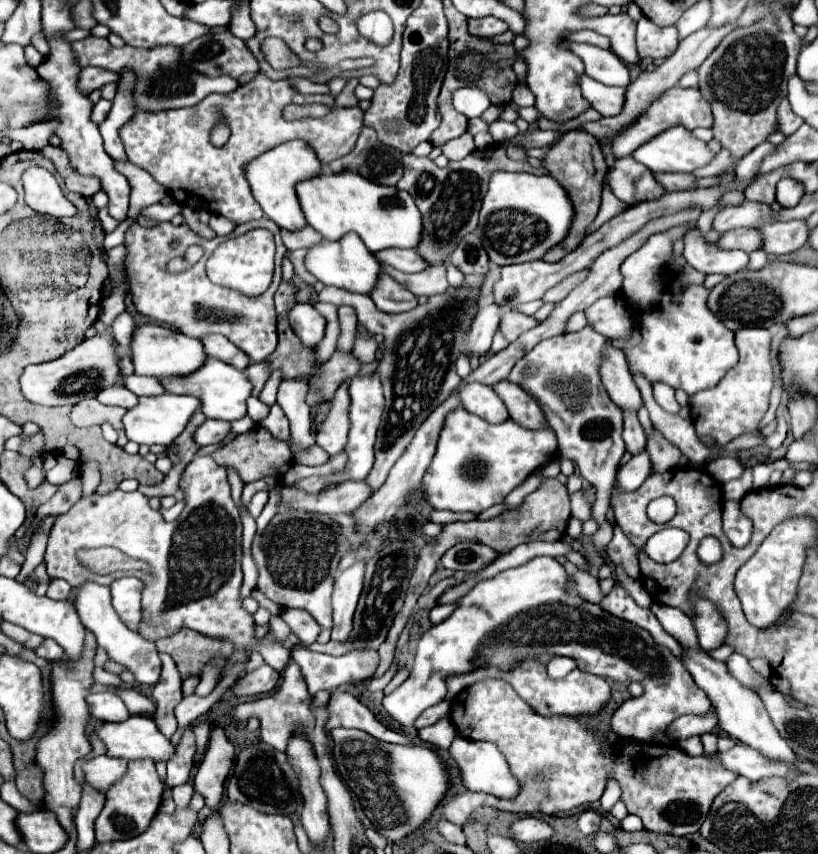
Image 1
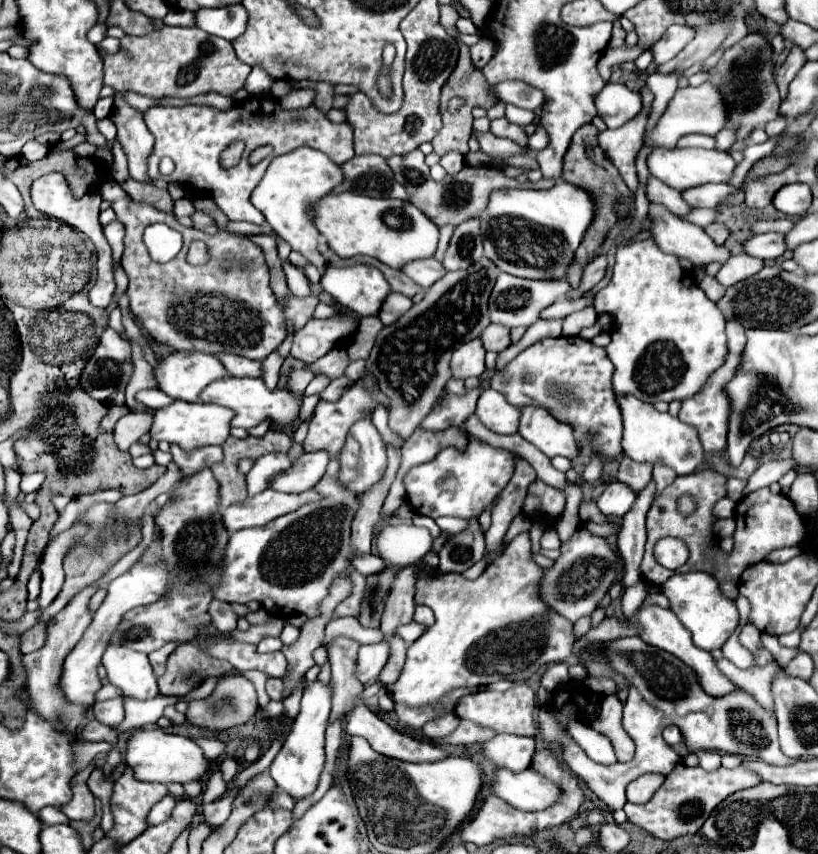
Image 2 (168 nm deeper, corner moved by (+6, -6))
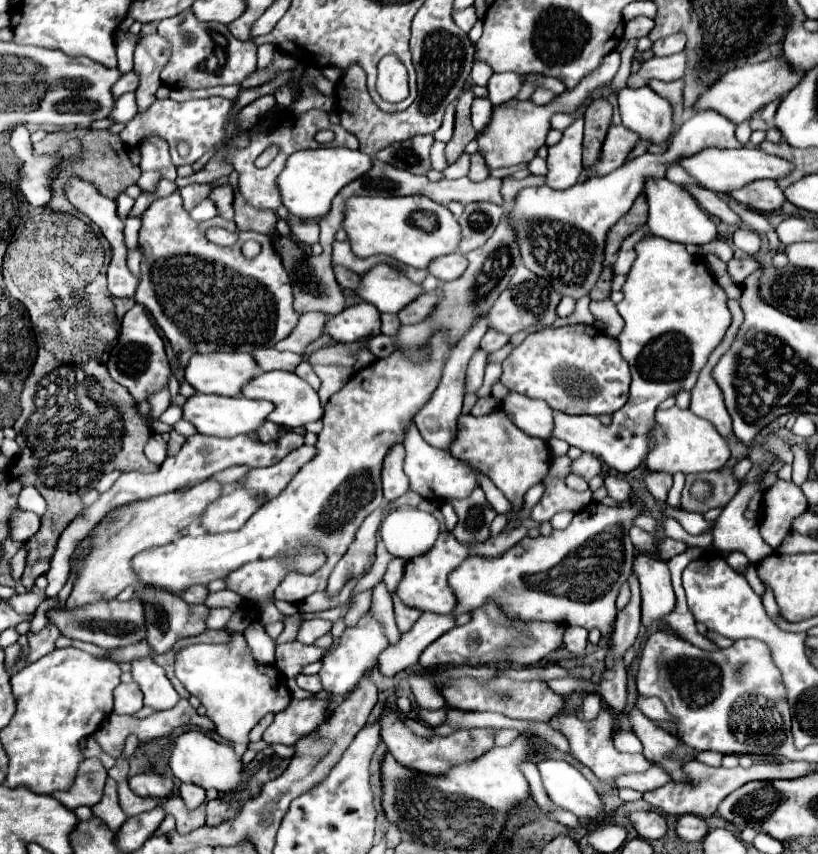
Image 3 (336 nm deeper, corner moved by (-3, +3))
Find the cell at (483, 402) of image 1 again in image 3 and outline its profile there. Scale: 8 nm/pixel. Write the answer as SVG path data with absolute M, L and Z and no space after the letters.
M508 392L506 398L502 400L502 410L528 436L548 440L548 436L552 432L554 410L546 402L526 398L516 392Z

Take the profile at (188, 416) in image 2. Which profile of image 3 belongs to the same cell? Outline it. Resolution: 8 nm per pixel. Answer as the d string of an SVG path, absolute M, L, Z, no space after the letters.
M196 392L182 406L182 418L194 424L198 434L216 436L216 438L232 438L232 436L256 430L266 420L266 416L272 412L272 408L274 408L272 402L266 402L266 400L248 400L244 396L228 398L228 396Z

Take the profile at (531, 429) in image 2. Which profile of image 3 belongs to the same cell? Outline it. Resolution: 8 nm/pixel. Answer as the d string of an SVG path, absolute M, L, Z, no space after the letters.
M646 232L646 236L636 244L636 260L632 264L632 270L626 276L622 294L624 294L624 300L618 304L618 312L624 318L624 330L620 332L618 342L620 342L620 354L630 364L630 372L632 372L630 398L618 412L612 414L612 424L608 426L602 426L596 416L570 416L570 414L554 412L552 438L564 440L570 446L580 448L582 452L596 454L610 468L626 474L638 468L648 454L646 434L654 424L656 408L668 396L676 396L680 390L692 390L700 370L708 362L708 356L724 340L724 334L732 324L732 318L730 318L732 314L726 306L728 298L722 286L708 274L704 260L700 256L690 256L684 244L664 240L660 236L654 236L652 232Z

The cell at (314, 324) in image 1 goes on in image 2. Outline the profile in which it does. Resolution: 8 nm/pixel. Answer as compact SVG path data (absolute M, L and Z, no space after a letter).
M333 315L329 319L309 319L307 325L293 335L291 355L307 365L341 345L355 333L359 321L353 315Z

